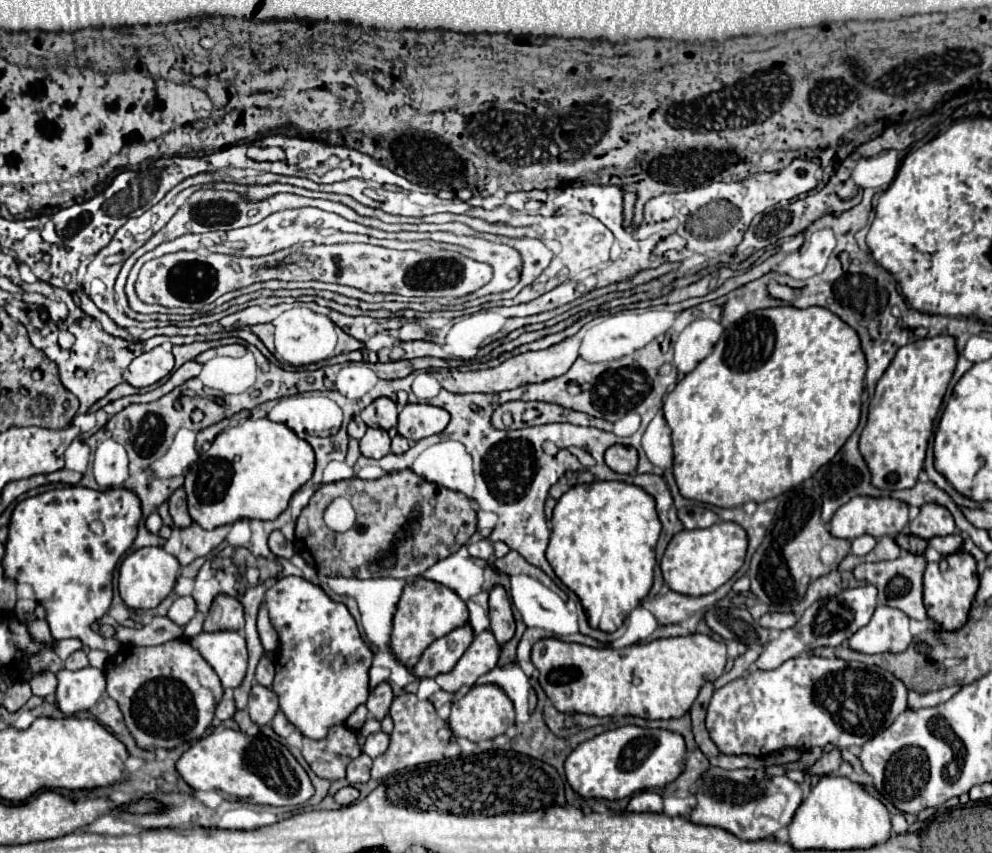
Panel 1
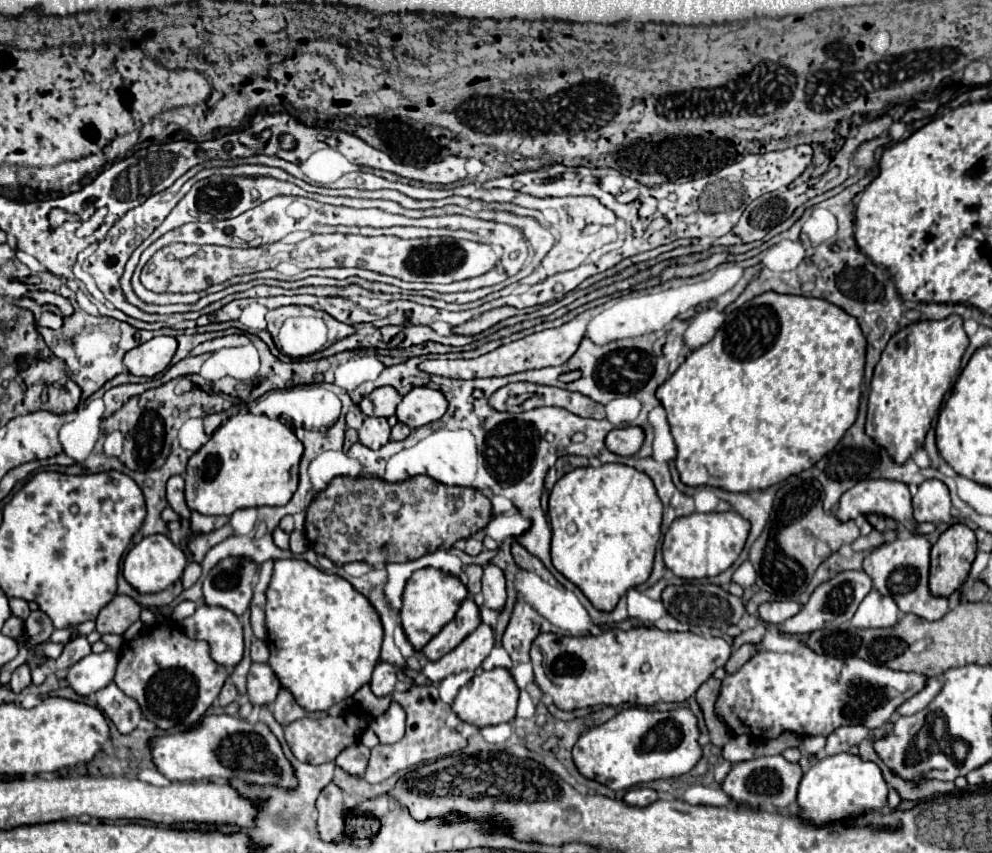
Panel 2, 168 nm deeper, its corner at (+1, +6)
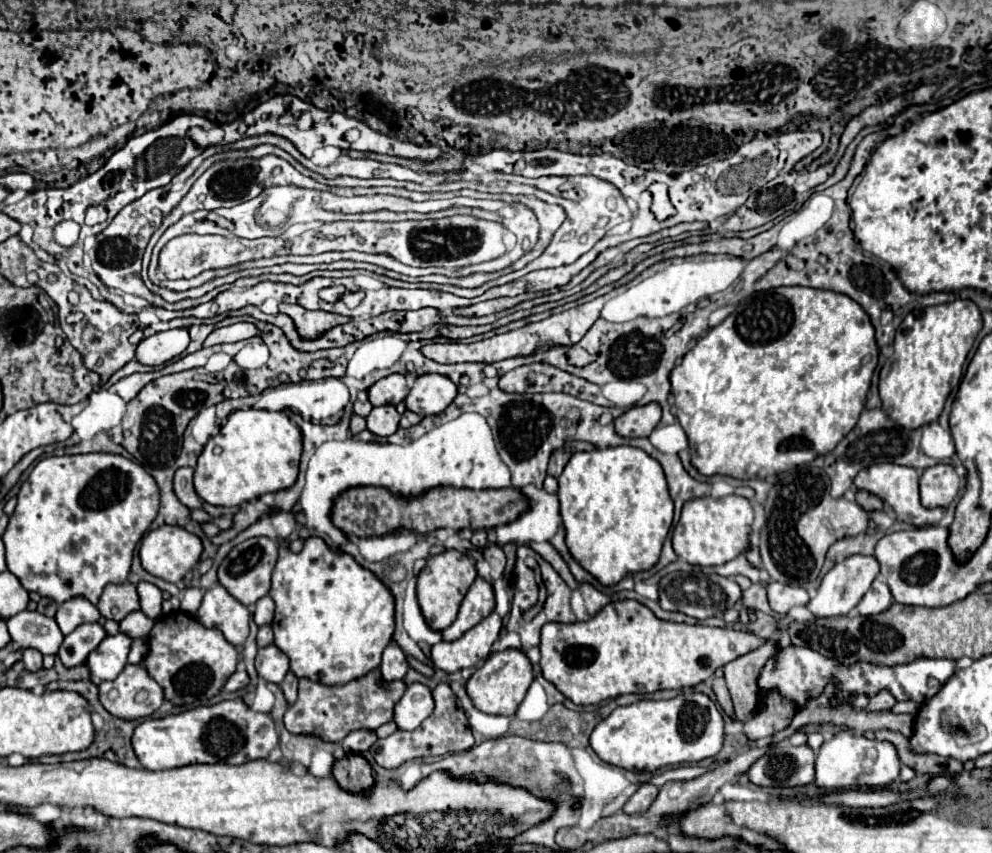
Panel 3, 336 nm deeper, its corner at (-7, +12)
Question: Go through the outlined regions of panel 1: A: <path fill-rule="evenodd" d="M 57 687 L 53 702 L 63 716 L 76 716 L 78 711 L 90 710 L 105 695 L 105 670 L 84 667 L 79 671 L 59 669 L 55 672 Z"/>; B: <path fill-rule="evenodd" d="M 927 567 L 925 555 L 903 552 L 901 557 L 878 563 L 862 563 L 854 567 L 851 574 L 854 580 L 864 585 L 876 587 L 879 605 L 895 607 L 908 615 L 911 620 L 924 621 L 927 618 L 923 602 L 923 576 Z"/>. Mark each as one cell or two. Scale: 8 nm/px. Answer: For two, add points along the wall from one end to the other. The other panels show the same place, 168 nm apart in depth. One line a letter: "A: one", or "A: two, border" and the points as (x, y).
A: one
B: one

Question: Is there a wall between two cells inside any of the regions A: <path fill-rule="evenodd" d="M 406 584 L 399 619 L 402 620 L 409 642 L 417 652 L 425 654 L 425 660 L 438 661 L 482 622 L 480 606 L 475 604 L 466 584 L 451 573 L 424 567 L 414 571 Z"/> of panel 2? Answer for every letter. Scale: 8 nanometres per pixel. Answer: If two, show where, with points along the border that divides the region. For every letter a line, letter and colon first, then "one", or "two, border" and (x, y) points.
A: two, border (470, 595), (460, 603), (454, 615), (422, 647), (422, 650)

